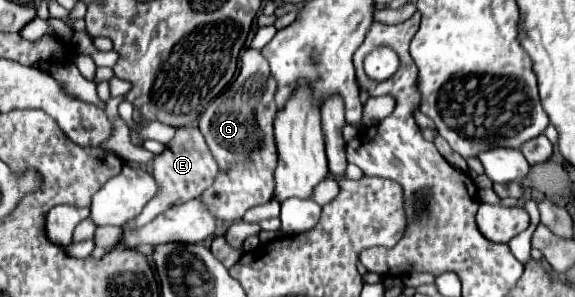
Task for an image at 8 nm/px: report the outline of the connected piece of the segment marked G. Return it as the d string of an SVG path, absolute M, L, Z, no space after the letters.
M246 50L240 60L238 78L206 106L198 120L198 128L218 164L218 178L200 198L210 206L210 212L218 220L238 222L246 210L274 198L276 152L272 122L278 112L274 106L274 94L276 82L266 58L262 58L260 50Z

